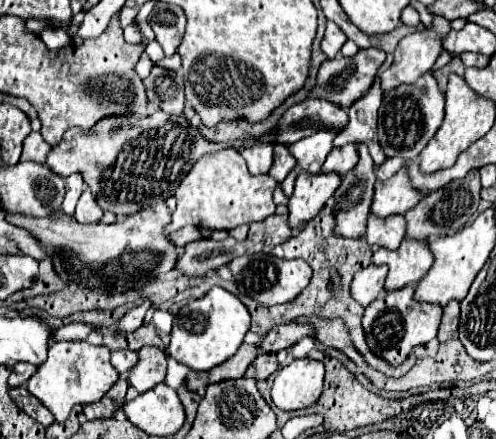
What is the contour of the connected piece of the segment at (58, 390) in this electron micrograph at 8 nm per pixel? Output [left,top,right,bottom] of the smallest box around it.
[26,342,118,422]

